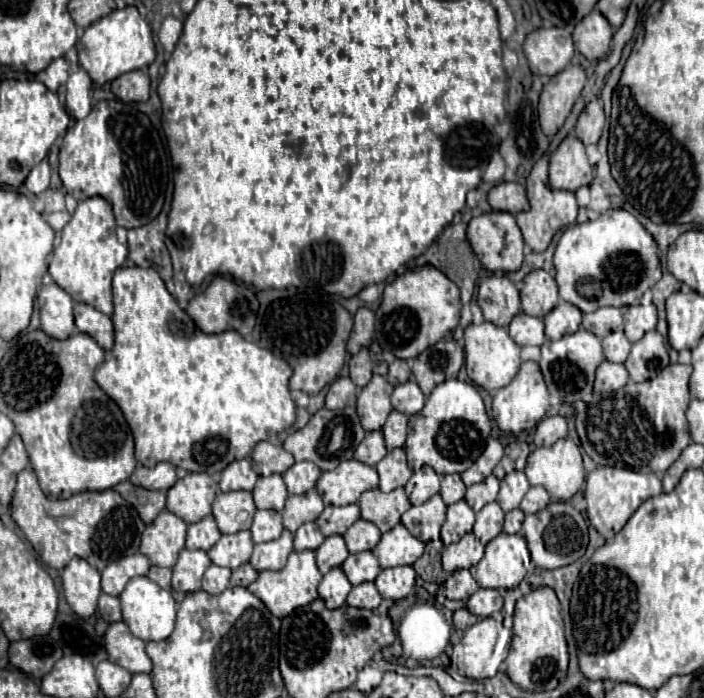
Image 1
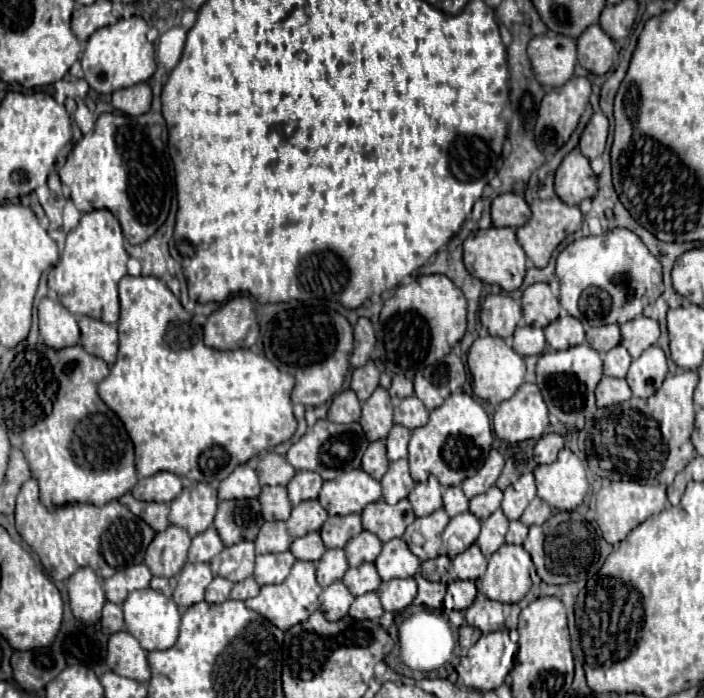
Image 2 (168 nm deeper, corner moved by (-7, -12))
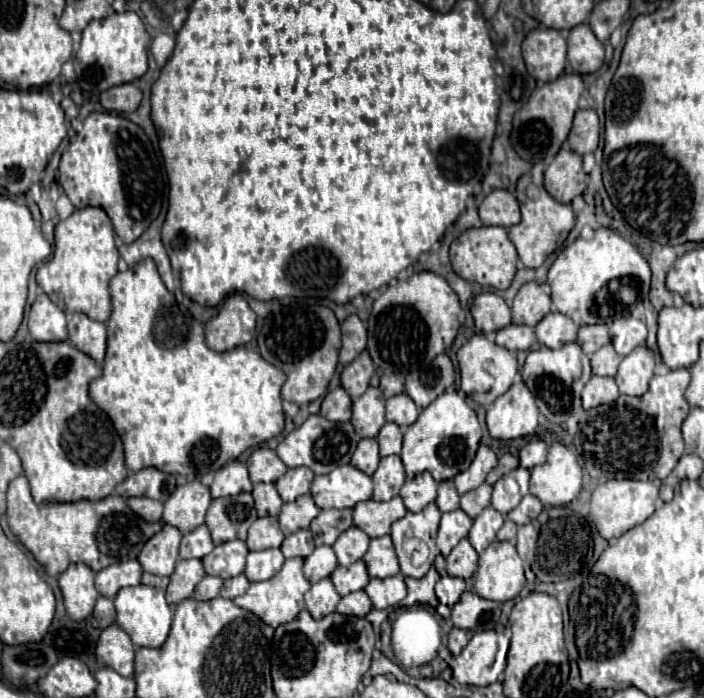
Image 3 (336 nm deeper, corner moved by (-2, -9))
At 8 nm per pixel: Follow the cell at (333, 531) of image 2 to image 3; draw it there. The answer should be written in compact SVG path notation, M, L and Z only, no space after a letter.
M323 509L311 523L315 545L333 545L337 537L353 525L351 509Z

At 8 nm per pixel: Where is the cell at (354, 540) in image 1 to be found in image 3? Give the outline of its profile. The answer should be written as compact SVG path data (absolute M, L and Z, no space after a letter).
M351 527L347 529L347 533L339 535L339 541L335 541L333 549L337 553L339 565L351 565L355 561L359 561L367 549L369 549L369 537L365 531L361 531L359 527Z

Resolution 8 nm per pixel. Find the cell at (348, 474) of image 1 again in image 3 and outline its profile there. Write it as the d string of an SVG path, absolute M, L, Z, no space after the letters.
M341 465L329 475L317 475L311 495L319 509L353 509L359 501L371 499L373 481L353 465Z

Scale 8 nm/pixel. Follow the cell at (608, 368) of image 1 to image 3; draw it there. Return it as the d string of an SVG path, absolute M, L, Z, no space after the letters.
M593 375L583 389L583 409L599 407L611 403L619 397L619 389L613 377L597 377Z

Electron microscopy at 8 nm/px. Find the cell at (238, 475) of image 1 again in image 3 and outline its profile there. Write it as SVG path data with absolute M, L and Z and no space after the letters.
M231 461L215 473L215 481L211 483L211 497L239 495L243 491L251 491L249 473L243 463Z

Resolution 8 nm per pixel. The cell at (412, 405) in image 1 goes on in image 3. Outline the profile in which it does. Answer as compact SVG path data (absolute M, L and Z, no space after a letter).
M407 393L387 399L387 421L397 423L401 429L405 429L411 423L415 423L417 417L419 417L419 409L411 401L411 397L407 397Z

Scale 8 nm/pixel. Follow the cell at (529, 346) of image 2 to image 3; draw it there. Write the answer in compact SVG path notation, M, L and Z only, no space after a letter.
M507 325L505 329L501 329L497 333L497 339L495 339L499 345L503 345L505 349L517 353L517 351L527 351L531 347L531 343L535 341L535 331L533 327L527 327L527 325Z

